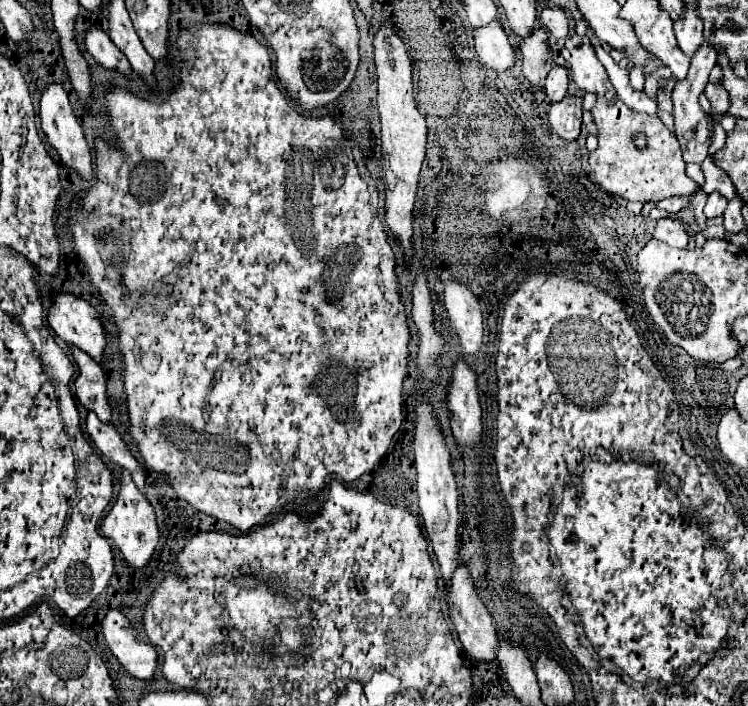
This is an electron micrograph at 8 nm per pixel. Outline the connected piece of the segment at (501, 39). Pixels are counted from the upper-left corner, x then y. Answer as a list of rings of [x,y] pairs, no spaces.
[[[491,23],[491,27],[479,27],[475,31],[475,51],[489,69],[493,71],[507,71],[515,65],[515,49],[511,47],[507,33],[503,31],[501,23]]]

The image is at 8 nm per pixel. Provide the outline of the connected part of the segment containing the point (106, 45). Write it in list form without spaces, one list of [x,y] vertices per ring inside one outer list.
[[[93,25],[85,31],[85,47],[91,53],[91,57],[103,67],[119,69],[125,75],[131,73],[131,65],[127,63],[127,57],[121,53],[121,49],[109,39],[109,35],[101,27]]]

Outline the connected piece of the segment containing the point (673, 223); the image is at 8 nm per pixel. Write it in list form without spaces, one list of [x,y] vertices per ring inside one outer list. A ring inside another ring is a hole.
[[[659,219],[653,231],[653,237],[671,245],[671,247],[687,247],[687,233],[677,219]]]

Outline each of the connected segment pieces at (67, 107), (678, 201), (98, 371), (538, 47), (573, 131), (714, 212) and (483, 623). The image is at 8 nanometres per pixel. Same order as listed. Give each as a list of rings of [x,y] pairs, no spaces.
[[[49,83],[41,95],[41,111],[39,111],[39,117],[41,117],[41,129],[45,131],[47,135],[47,141],[51,143],[51,147],[59,153],[61,161],[75,169],[83,179],[91,179],[93,177],[93,167],[91,167],[91,149],[83,137],[83,129],[81,129],[81,123],[79,119],[75,117],[73,109],[71,109],[71,103],[67,99],[67,91],[59,85],[59,83]]]
[[[669,197],[669,199],[661,199],[657,203],[657,209],[669,211],[669,213],[677,213],[687,205],[687,197]]]
[[[69,347],[79,375],[75,379],[75,393],[83,407],[93,409],[101,421],[111,421],[111,409],[105,395],[105,373],[97,361],[93,361],[85,351],[79,347]]]
[[[533,29],[529,37],[523,37],[519,43],[521,57],[523,57],[523,75],[535,83],[541,85],[555,65],[551,59],[551,49],[547,43],[547,31],[545,29]]]
[[[565,95],[561,101],[557,103],[551,103],[551,109],[549,109],[549,123],[551,123],[551,129],[567,139],[567,141],[573,141],[579,137],[581,133],[581,97],[575,97],[575,95]]]
[[[711,193],[709,199],[707,199],[707,205],[705,205],[705,215],[707,215],[707,219],[713,219],[713,217],[723,215],[723,211],[727,209],[727,205],[729,205],[729,201],[727,201],[723,195]]]
[[[459,563],[459,567],[451,575],[451,583],[447,587],[447,605],[449,605],[449,617],[451,617],[451,621],[455,625],[455,631],[459,635],[461,645],[465,647],[465,651],[473,659],[493,661],[495,663],[495,647],[497,647],[495,625],[493,625],[493,619],[491,619],[487,607],[477,597],[471,573],[469,573],[469,569],[467,569],[465,563]]]

